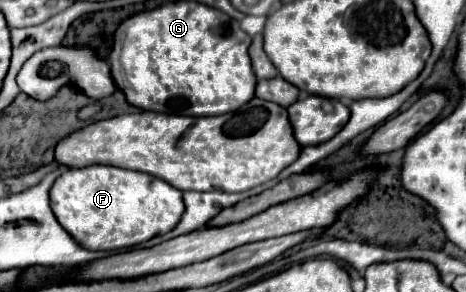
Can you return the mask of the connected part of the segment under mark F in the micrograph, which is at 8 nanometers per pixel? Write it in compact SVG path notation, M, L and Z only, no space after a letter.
M89 165L83 169L67 169L65 173L61 173L51 187L51 209L57 221L61 223L61 227L79 245L91 251L129 249L153 239L155 235L169 233L179 223L185 211L181 203L181 191L169 185L167 181L161 181L159 177L153 177L141 171L129 171L129 169L111 167L111 165Z

